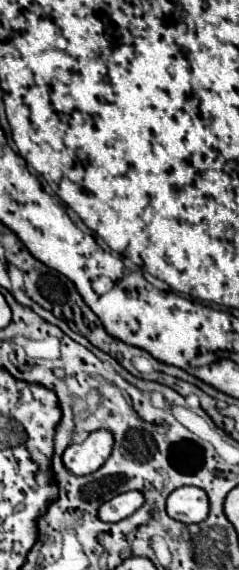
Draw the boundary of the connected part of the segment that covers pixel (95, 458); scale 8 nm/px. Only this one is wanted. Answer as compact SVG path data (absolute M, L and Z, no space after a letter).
M94 431L88 435L86 441L70 445L62 455L62 463L74 475L90 475L100 469L102 463L108 459L112 443L114 439L108 431Z

